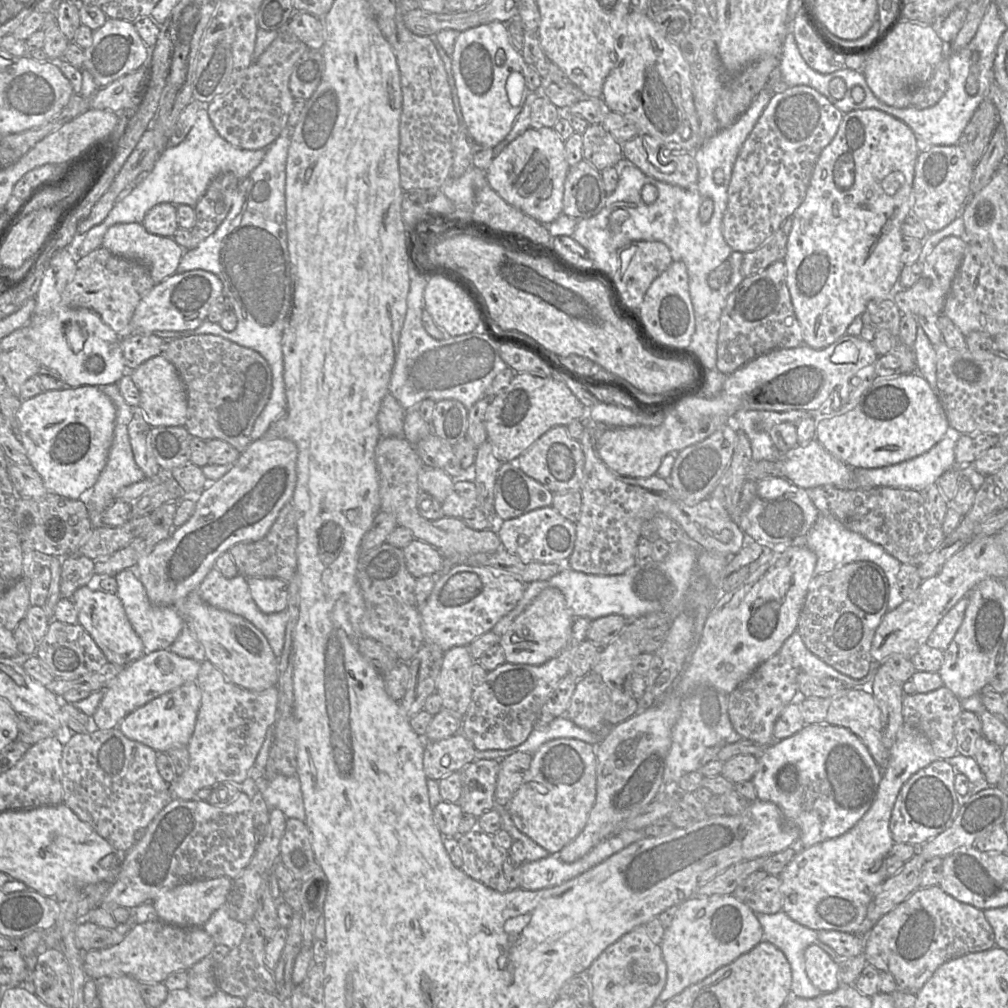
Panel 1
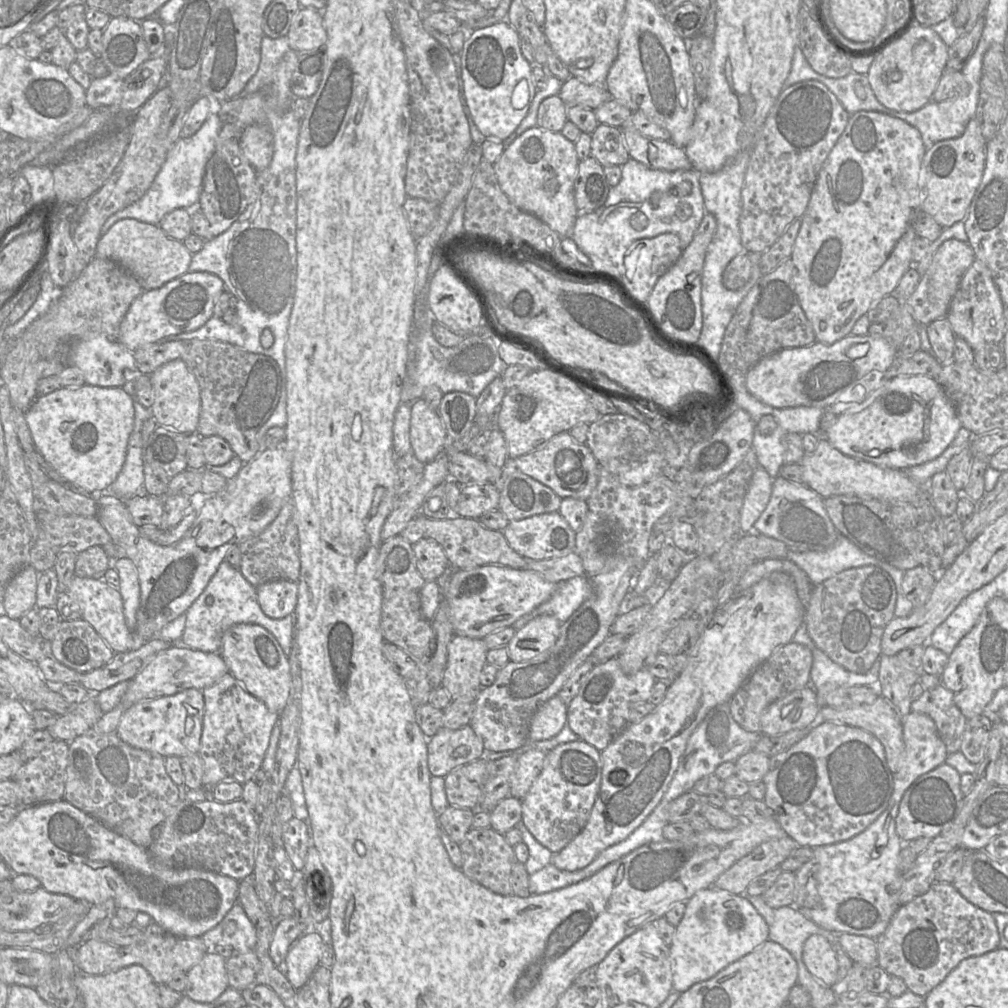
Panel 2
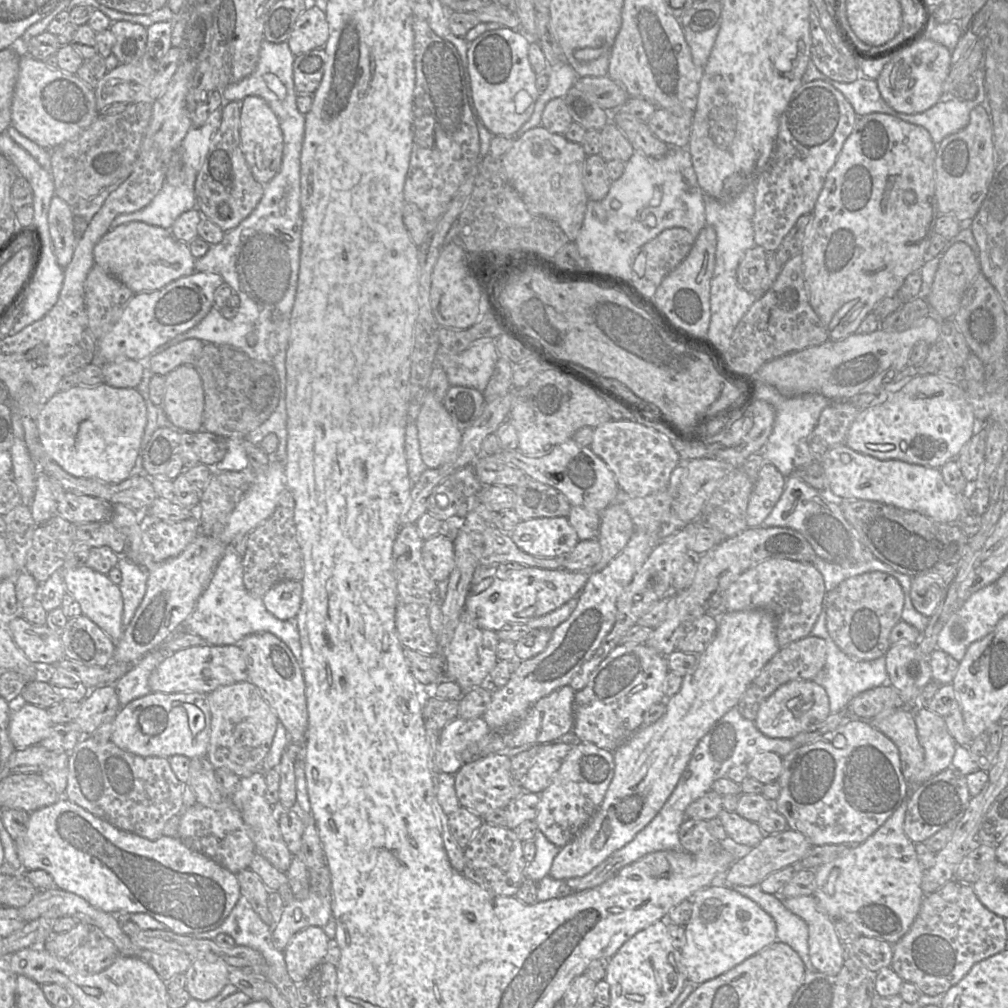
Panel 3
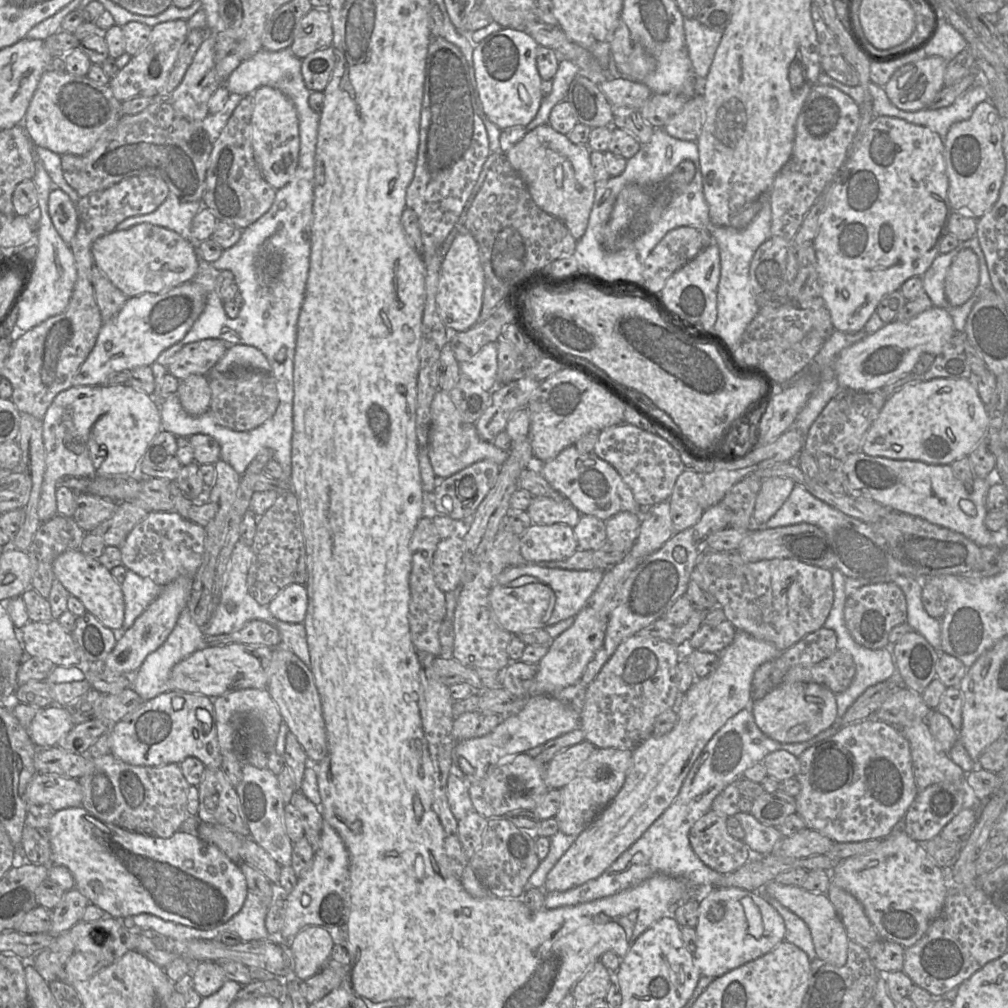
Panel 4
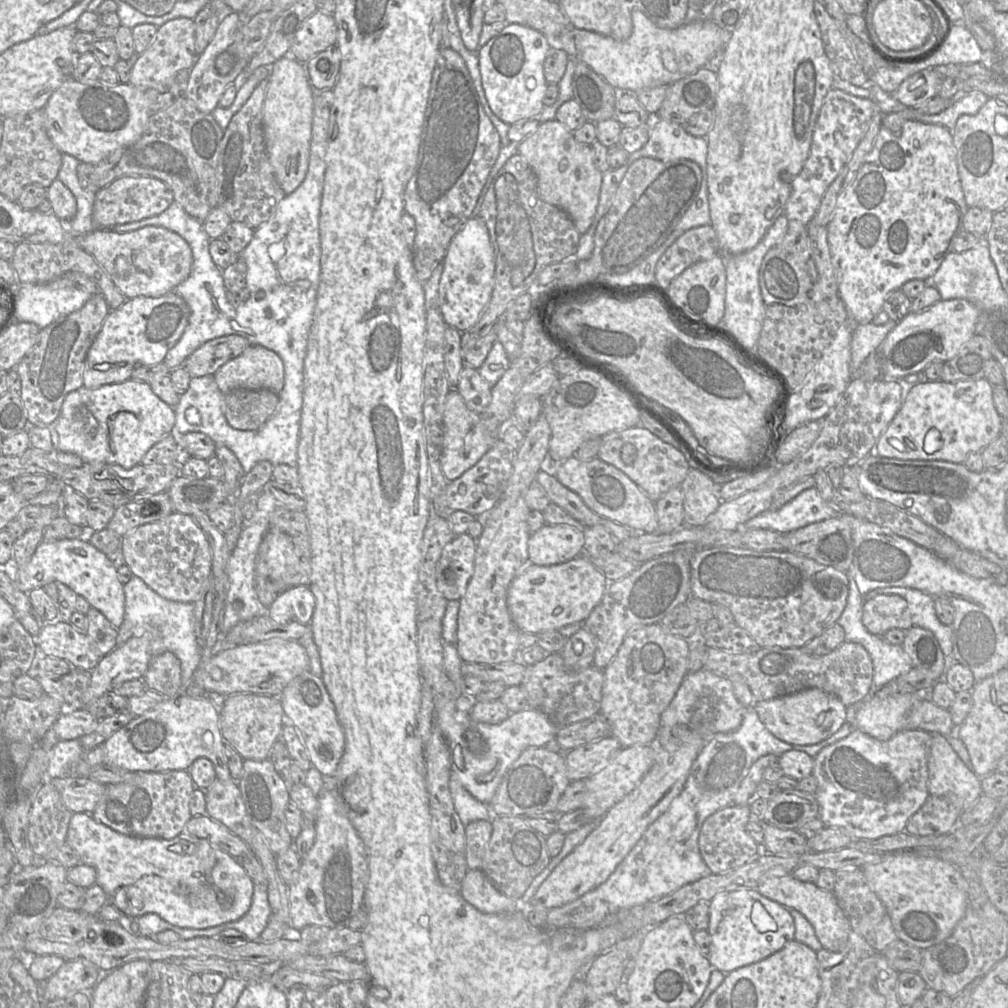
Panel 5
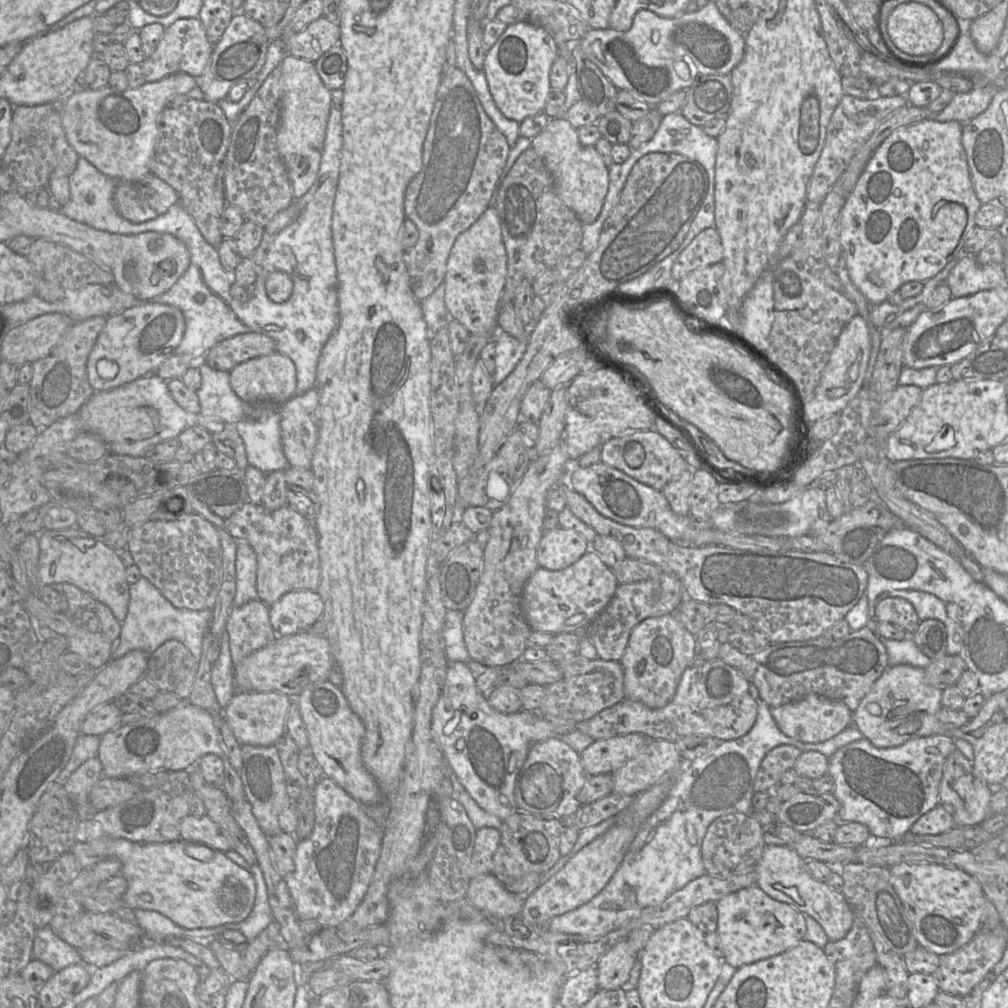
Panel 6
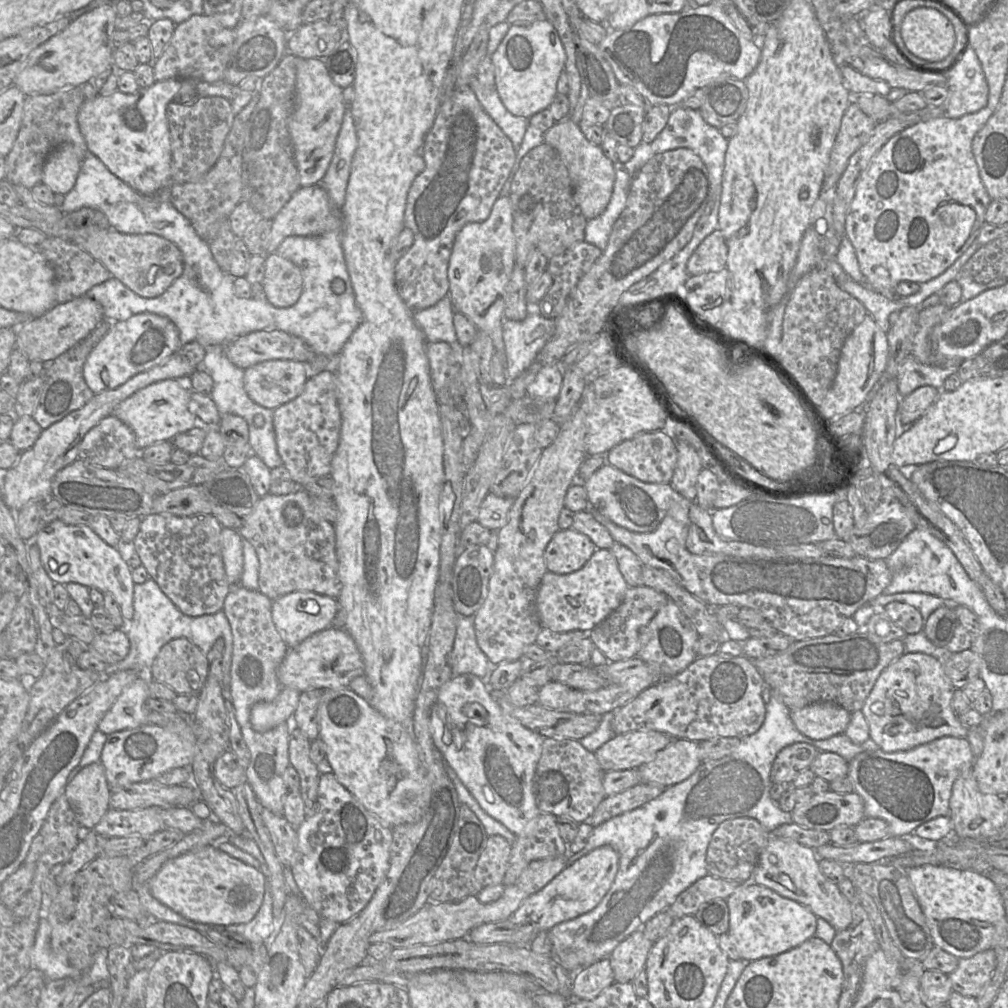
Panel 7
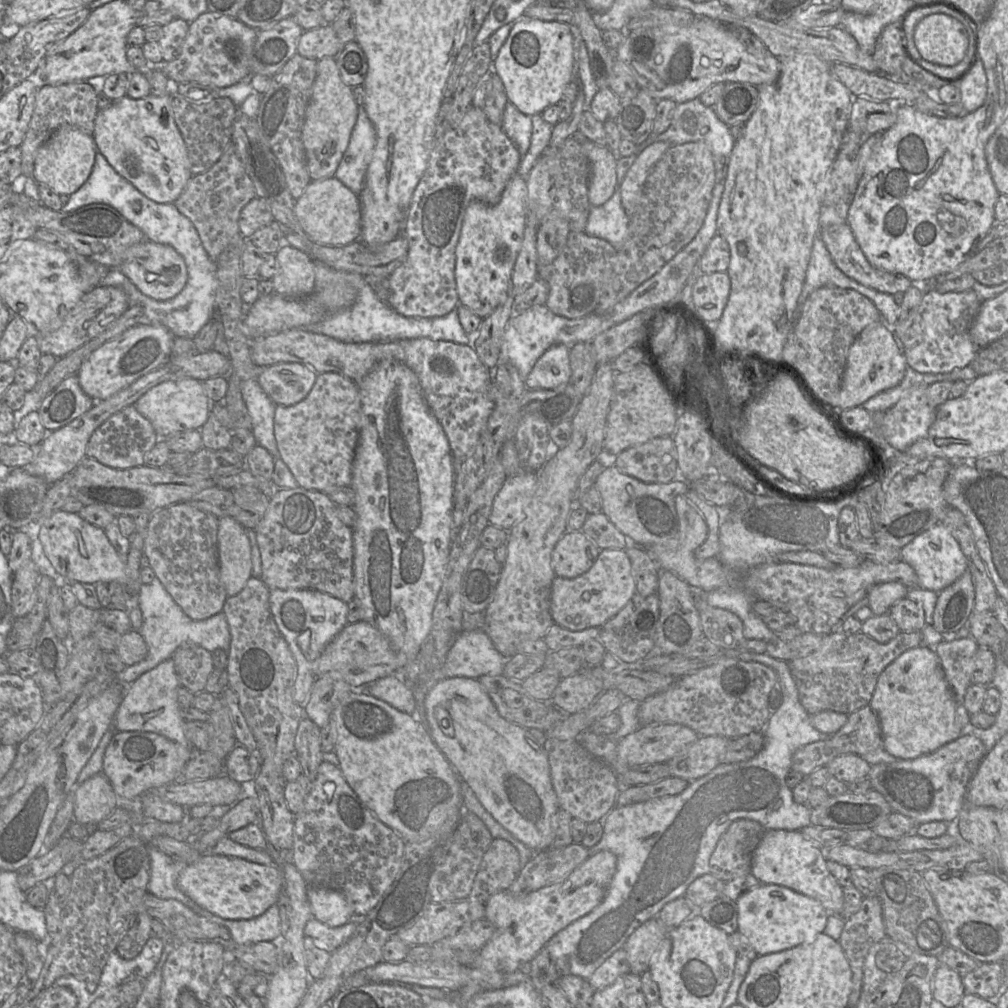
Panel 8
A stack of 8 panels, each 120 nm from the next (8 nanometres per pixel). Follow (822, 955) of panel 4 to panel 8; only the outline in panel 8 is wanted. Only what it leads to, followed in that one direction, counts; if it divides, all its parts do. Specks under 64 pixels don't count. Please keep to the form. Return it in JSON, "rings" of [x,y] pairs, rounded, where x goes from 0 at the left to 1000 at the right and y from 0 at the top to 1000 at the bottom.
{"rings":[[[762,823],[749,841],[745,866],[756,877],[771,877],[812,893],[823,908],[834,908],[836,880],[820,861],[817,842],[794,824]]]}

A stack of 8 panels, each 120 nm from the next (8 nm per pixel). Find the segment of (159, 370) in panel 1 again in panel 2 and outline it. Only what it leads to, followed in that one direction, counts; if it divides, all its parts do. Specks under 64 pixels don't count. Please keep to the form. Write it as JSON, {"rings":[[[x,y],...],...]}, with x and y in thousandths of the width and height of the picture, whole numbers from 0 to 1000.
{"rings":[[[180,355],[170,357],[148,372],[153,392],[148,407],[157,422],[184,431],[194,430],[199,405],[198,385],[183,358]]]}

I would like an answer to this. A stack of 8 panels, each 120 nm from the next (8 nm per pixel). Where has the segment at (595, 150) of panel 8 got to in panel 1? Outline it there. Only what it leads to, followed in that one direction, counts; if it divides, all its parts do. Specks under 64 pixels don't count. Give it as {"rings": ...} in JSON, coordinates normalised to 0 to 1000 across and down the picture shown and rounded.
{"rings":[[[526,126],[490,156],[482,178],[503,201],[534,220],[545,222],[559,211],[560,181],[564,169],[561,140],[550,126]]]}

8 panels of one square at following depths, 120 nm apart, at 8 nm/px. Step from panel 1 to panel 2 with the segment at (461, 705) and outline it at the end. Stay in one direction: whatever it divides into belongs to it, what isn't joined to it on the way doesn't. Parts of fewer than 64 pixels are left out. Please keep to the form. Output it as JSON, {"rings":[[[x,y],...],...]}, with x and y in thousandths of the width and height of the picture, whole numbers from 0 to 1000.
{"rings":[[[454,630],[448,633],[438,681],[449,694],[471,696],[478,684],[476,669],[483,659],[483,647],[479,634]]]}

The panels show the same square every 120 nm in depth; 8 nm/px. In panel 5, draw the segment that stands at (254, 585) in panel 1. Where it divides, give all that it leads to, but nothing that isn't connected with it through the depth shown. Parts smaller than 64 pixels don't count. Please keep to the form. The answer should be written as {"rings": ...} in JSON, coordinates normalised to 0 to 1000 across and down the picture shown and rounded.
{"rings":[[[295,580],[280,587],[265,604],[265,610],[276,619],[307,619],[313,599],[313,592],[307,581]]]}

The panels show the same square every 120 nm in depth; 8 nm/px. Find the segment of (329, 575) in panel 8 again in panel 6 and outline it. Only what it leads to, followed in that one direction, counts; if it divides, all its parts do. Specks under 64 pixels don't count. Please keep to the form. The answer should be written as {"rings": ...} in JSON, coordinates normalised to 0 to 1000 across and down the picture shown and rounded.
{"rings":[[[243,499],[223,524],[233,536],[245,537],[255,552],[256,592],[265,601],[289,586],[314,586],[318,577],[315,530],[313,521],[286,500],[266,507],[259,500]]]}

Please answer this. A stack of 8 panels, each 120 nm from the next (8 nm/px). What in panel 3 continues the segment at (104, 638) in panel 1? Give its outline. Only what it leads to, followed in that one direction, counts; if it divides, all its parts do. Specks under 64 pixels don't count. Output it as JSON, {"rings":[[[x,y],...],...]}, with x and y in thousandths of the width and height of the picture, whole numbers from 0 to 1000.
{"rings":[[[87,562],[62,564],[65,587],[69,587],[79,599],[81,609],[96,619],[110,634],[117,636],[122,629],[122,593],[117,580],[107,570],[98,568]]]}

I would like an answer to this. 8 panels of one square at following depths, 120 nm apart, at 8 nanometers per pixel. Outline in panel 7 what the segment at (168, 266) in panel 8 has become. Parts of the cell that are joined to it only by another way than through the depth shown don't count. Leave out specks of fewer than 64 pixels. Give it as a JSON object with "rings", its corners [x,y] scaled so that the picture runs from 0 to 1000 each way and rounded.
{"rings":[[[110,225],[86,236],[74,237],[73,241],[99,259],[111,275],[140,295],[161,293],[182,271],[183,257],[179,247],[155,232],[125,232]]]}

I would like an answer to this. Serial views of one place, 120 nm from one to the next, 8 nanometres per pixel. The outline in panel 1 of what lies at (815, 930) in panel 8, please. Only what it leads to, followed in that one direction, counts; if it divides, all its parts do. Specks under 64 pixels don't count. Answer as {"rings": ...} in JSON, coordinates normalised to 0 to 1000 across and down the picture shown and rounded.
{"rings":[[[727,887],[688,889],[676,896],[655,937],[662,957],[661,976],[650,995],[661,995],[680,980],[724,956],[757,933],[749,906]]]}

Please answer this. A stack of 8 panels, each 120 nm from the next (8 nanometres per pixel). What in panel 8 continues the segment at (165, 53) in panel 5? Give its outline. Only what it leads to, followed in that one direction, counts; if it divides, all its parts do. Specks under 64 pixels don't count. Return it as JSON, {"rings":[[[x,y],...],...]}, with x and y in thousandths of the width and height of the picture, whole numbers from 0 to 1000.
{"rings":[[[205,11],[188,23],[180,53],[174,60],[149,64],[158,67],[169,81],[196,81],[205,85],[226,86],[248,78],[248,60],[254,38],[255,31],[236,19]]]}

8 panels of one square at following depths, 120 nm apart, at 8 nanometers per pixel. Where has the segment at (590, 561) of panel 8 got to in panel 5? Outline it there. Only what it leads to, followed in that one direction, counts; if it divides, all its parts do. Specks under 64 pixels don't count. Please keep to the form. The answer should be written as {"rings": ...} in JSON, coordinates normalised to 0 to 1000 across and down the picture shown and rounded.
{"rings":[[[541,520],[524,536],[526,559],[544,562],[561,559],[579,548],[578,528],[563,520]]]}

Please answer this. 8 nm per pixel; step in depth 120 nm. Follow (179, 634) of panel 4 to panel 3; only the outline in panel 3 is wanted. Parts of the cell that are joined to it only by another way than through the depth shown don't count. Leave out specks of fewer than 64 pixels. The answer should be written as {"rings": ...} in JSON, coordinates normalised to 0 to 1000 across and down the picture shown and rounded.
{"rings":[[[160,643],[149,646],[130,660],[127,667],[112,679],[120,701],[150,688],[147,678],[148,671],[166,650]]]}

